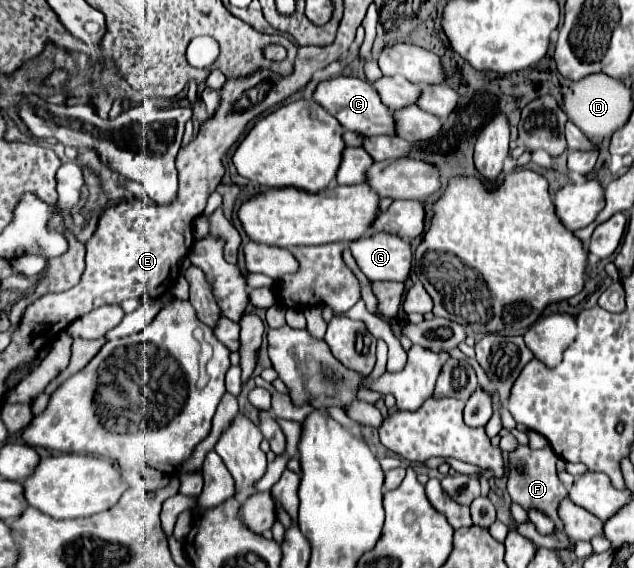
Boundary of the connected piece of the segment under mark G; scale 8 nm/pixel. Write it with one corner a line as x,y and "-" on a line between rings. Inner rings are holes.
376,232
364,240
350,244
352,256
356,258
360,270
374,280
394,280
406,282
412,270
412,246
400,236
388,232

